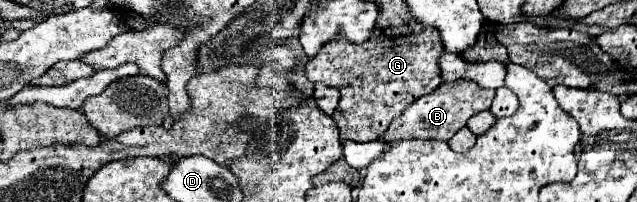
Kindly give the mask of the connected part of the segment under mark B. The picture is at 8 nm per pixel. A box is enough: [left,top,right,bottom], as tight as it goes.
[384,79,494,141]

